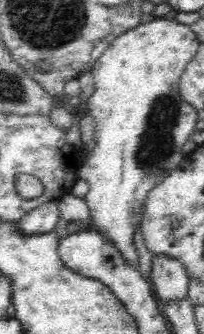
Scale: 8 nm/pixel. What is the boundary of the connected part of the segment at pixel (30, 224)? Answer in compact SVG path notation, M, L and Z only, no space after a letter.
M52 198L50 201L43 203L29 211L20 220L20 230L28 235L46 234L55 229L56 224L60 221L60 198Z

